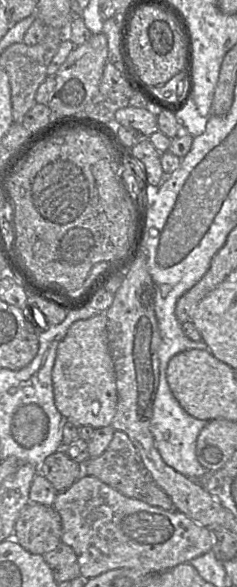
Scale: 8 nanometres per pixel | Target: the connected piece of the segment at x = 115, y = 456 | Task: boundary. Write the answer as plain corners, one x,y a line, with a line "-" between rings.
115,431
109,446
100,456
89,458
80,464
83,466
84,474
98,478
127,497
141,500
164,510
175,509
171,498
156,483
152,474
145,467
136,447
123,431

